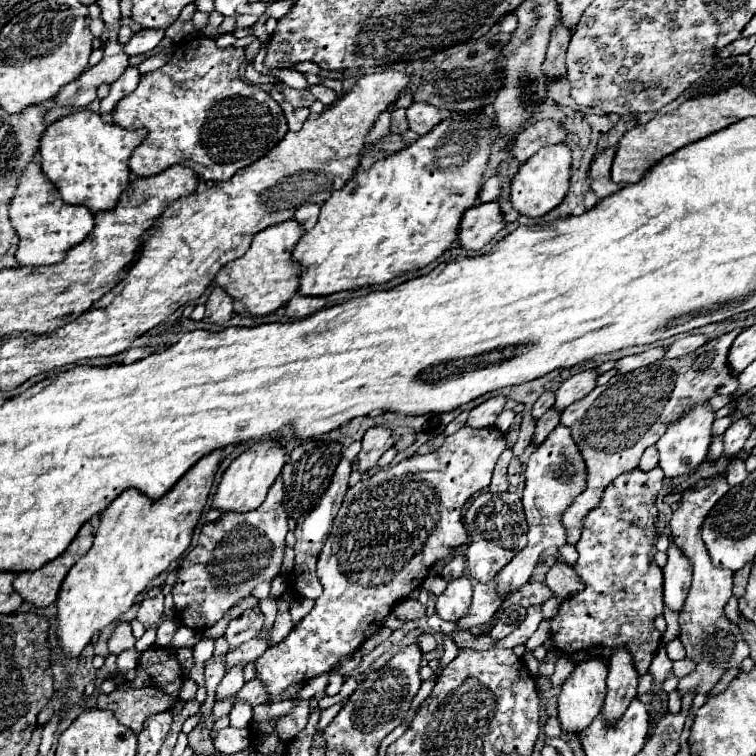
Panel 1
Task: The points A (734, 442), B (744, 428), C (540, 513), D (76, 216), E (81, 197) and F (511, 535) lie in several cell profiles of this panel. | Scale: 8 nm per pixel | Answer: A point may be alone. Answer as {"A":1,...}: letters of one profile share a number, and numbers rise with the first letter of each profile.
{"A":1,"B":1,"C":2,"D":3,"E":4,"F":5}

